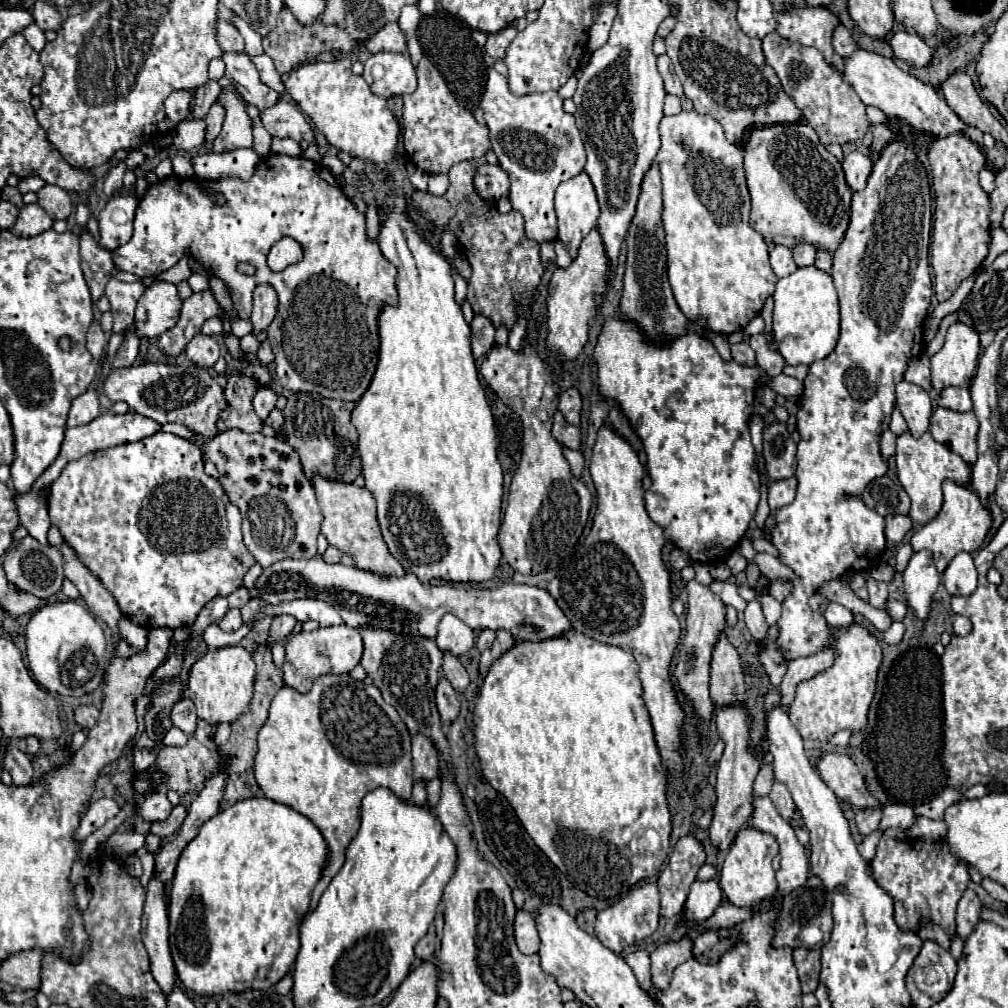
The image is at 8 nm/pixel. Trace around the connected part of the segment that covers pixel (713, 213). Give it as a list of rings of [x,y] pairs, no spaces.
[[[695,110],[665,116],[659,124],[659,134],[661,148],[655,156],[655,164],[659,166],[663,180],[661,222],[667,248],[667,276],[673,296],[689,320],[705,316],[713,332],[731,334],[743,330],[761,312],[777,282],[777,276],[769,266],[767,244],[749,224],[751,202],[743,174],[743,148],[725,138],[717,120],[697,114]]]

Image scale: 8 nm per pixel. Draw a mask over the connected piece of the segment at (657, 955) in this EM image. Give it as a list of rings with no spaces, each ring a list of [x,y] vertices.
[[[683,938],[679,942],[667,942],[655,948],[651,954],[651,984],[655,992],[665,992],[669,988],[673,970],[691,958],[691,940]]]

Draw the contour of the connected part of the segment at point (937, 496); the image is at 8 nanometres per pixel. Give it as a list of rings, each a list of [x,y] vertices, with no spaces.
[[[911,432],[897,436],[897,478],[903,484],[905,492],[911,498],[911,518],[915,524],[927,524],[937,516],[943,502],[941,484],[947,478],[953,478],[957,484],[969,484],[969,468],[961,456],[953,454],[945,444],[933,440],[931,432],[925,432],[921,438],[913,438]]]

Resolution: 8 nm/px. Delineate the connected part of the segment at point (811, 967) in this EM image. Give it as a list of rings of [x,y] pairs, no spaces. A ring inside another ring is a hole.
[[[819,948],[793,950],[793,962],[795,962],[797,970],[799,970],[803,994],[815,992],[815,988],[819,984],[819,970],[821,970],[819,958],[821,958],[821,950]]]

